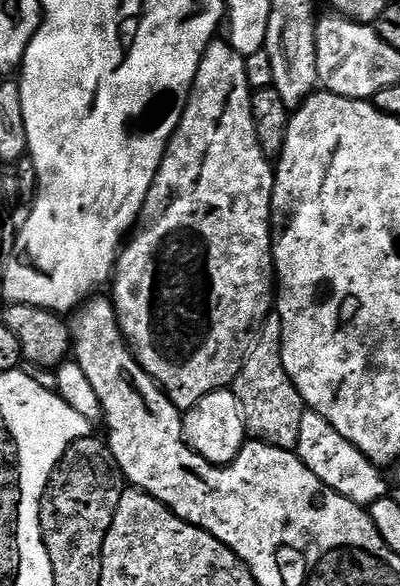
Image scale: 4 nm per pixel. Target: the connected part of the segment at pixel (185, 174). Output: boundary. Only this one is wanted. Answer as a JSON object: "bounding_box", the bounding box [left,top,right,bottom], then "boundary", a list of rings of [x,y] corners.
{"bounding_box":[111,39,275,411],"boundary":[[[215,39],[207,47],[199,63],[197,78],[193,81],[189,102],[185,105],[185,114],[181,116],[179,127],[173,132],[165,158],[161,161],[161,167],[153,180],[149,200],[145,202],[143,213],[146,218],[149,216],[149,222],[145,226],[142,224],[128,238],[120,257],[117,258],[115,280],[111,285],[111,290],[113,289],[111,300],[117,311],[117,324],[121,326],[121,332],[124,333],[125,340],[129,342],[134,357],[164,389],[173,406],[182,411],[194,409],[209,393],[216,393],[218,389],[229,389],[236,382],[241,368],[245,365],[245,358],[254,344],[255,330],[262,324],[260,321],[271,313],[275,305],[275,266],[271,224],[275,169],[270,158],[266,157],[261,149],[257,138],[257,128],[253,118],[254,90],[248,83],[245,60],[246,58],[229,46],[228,40]]]}

